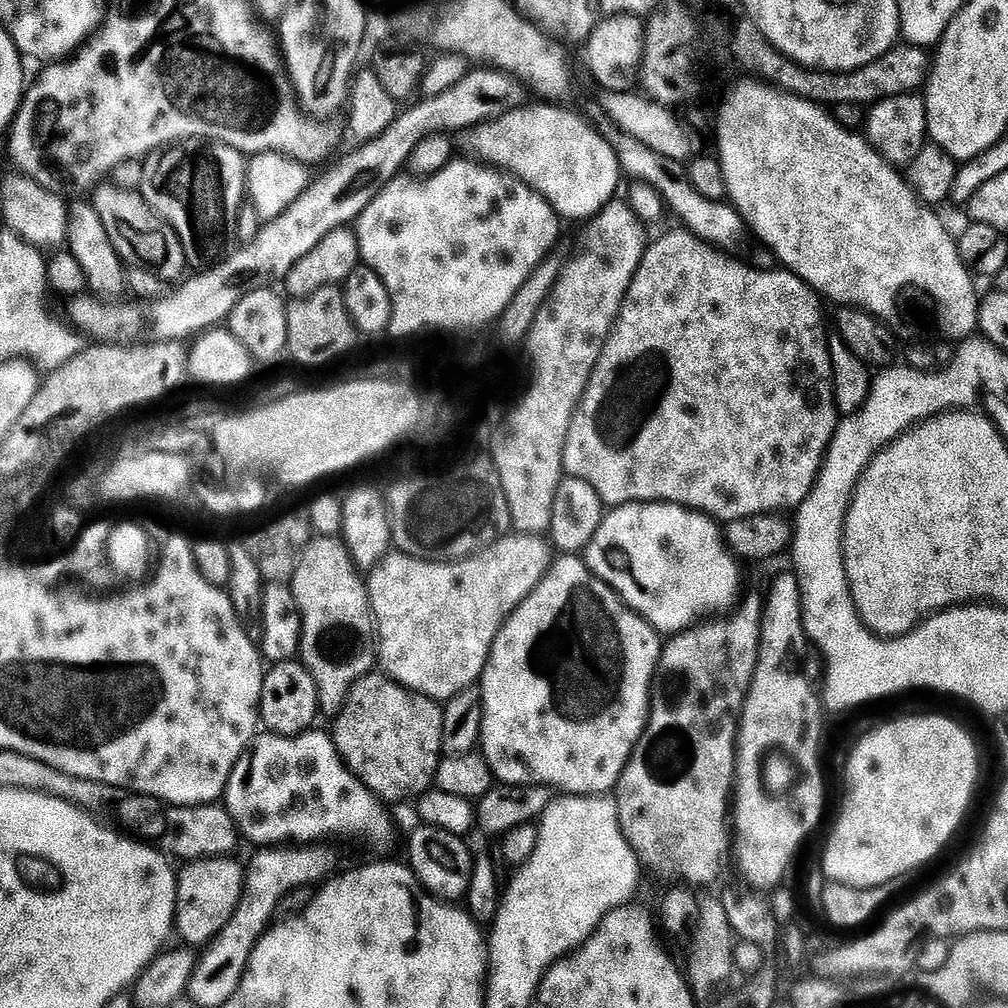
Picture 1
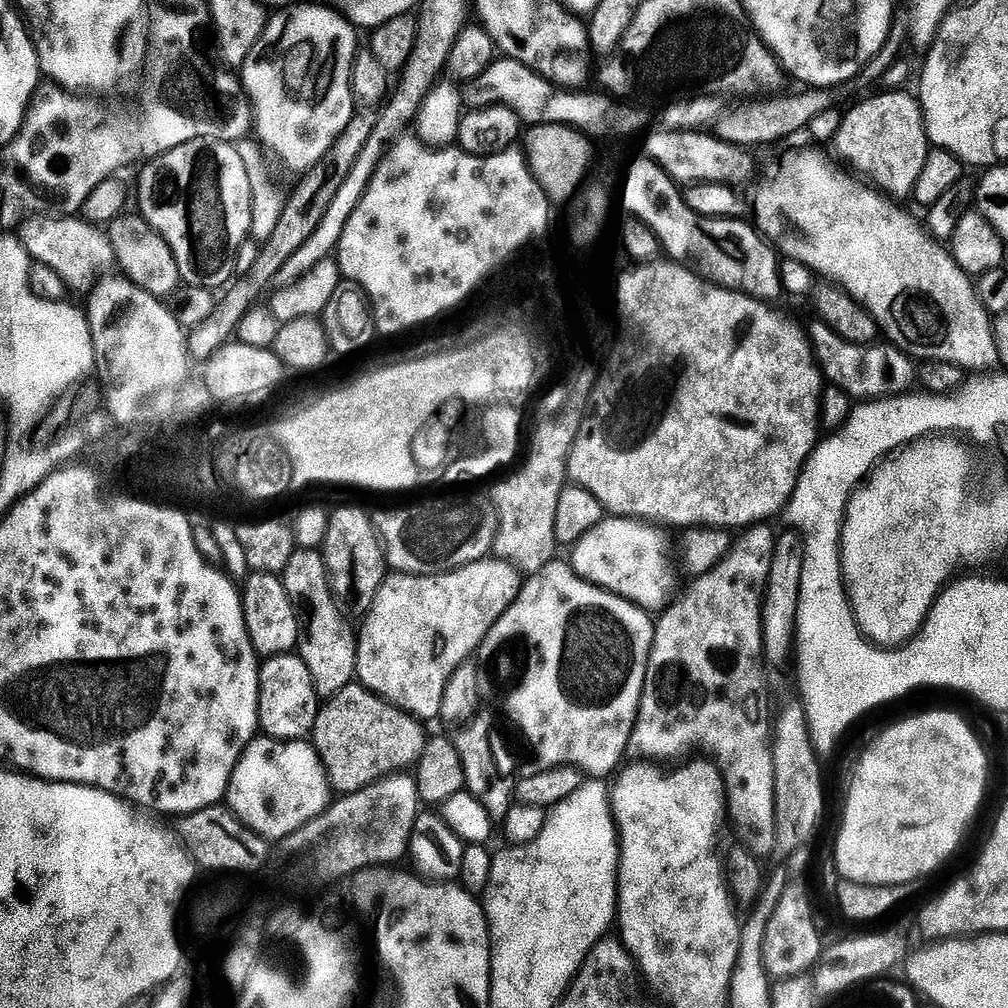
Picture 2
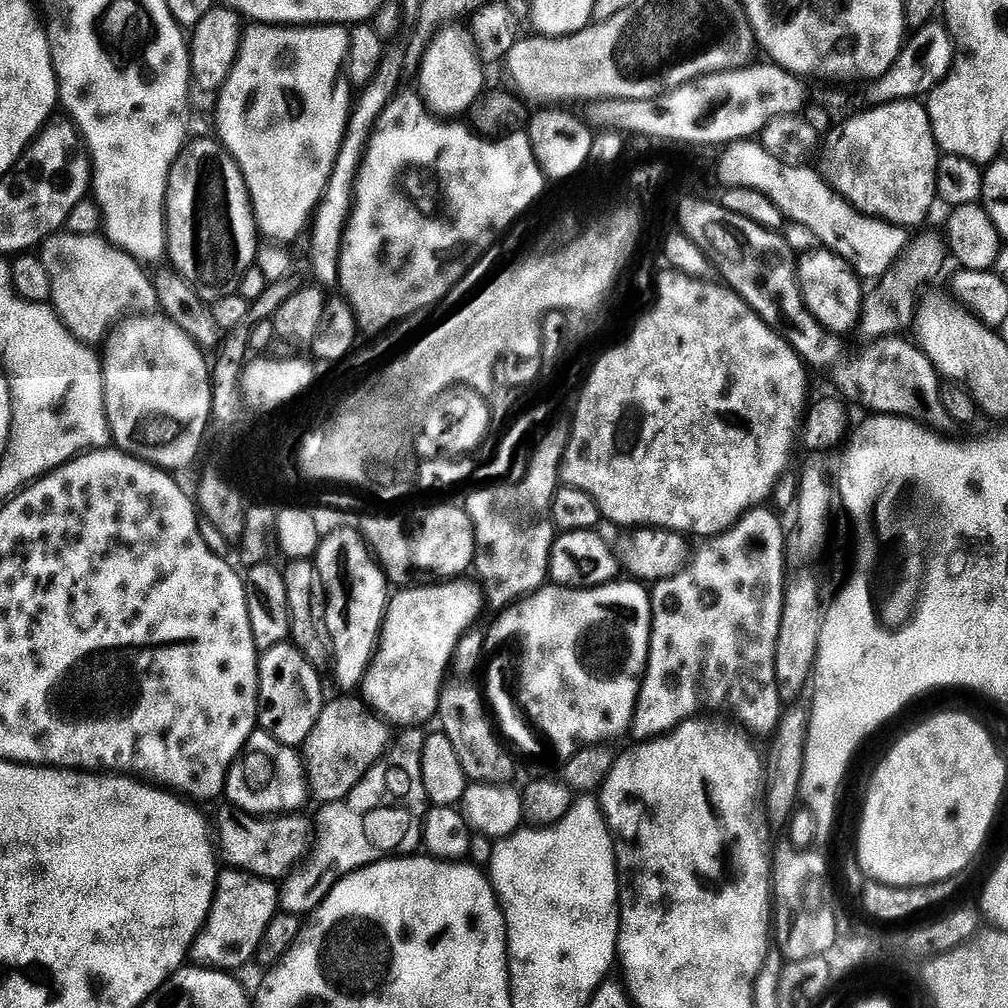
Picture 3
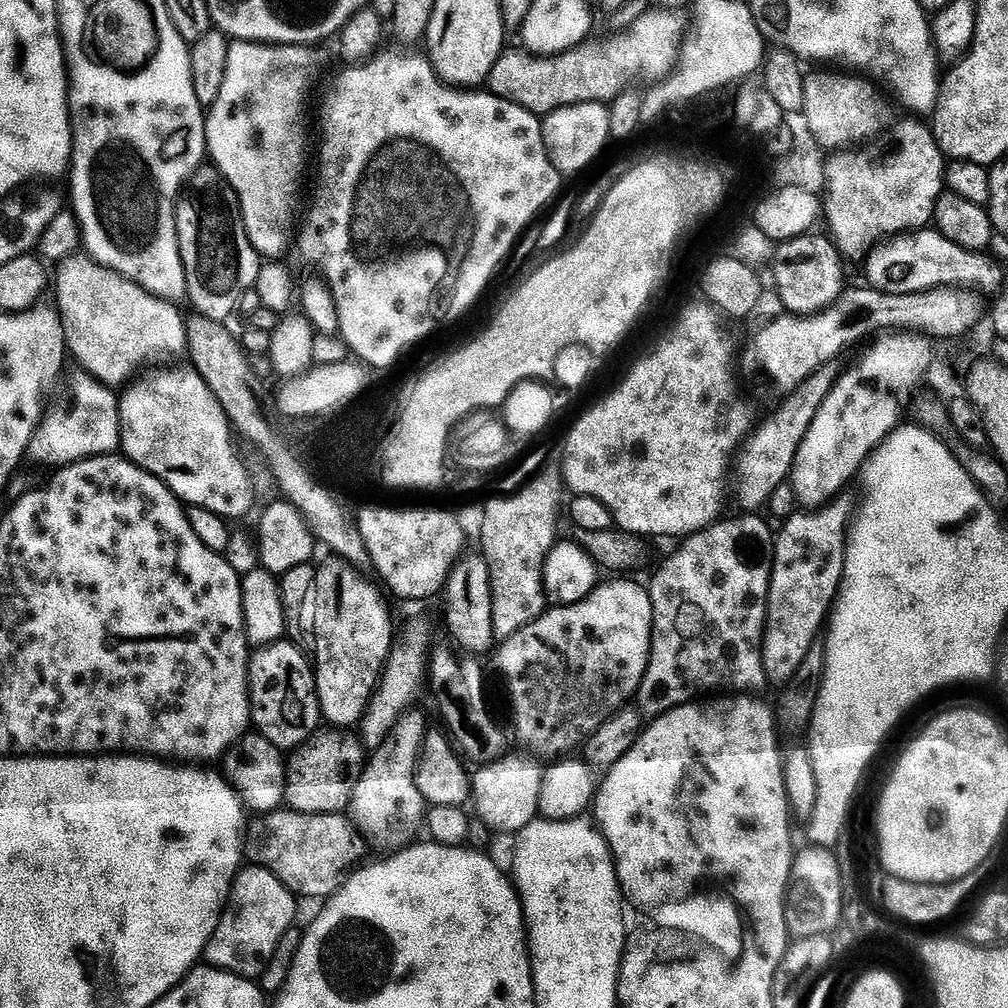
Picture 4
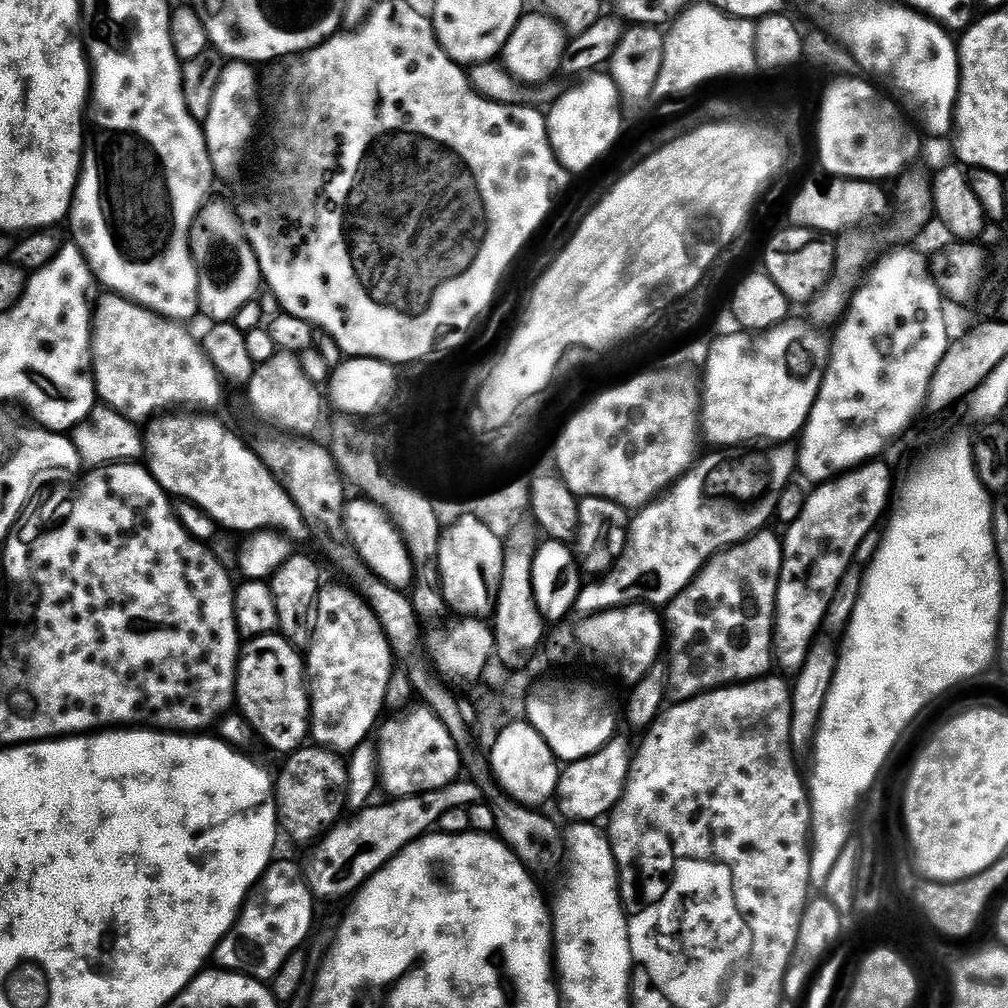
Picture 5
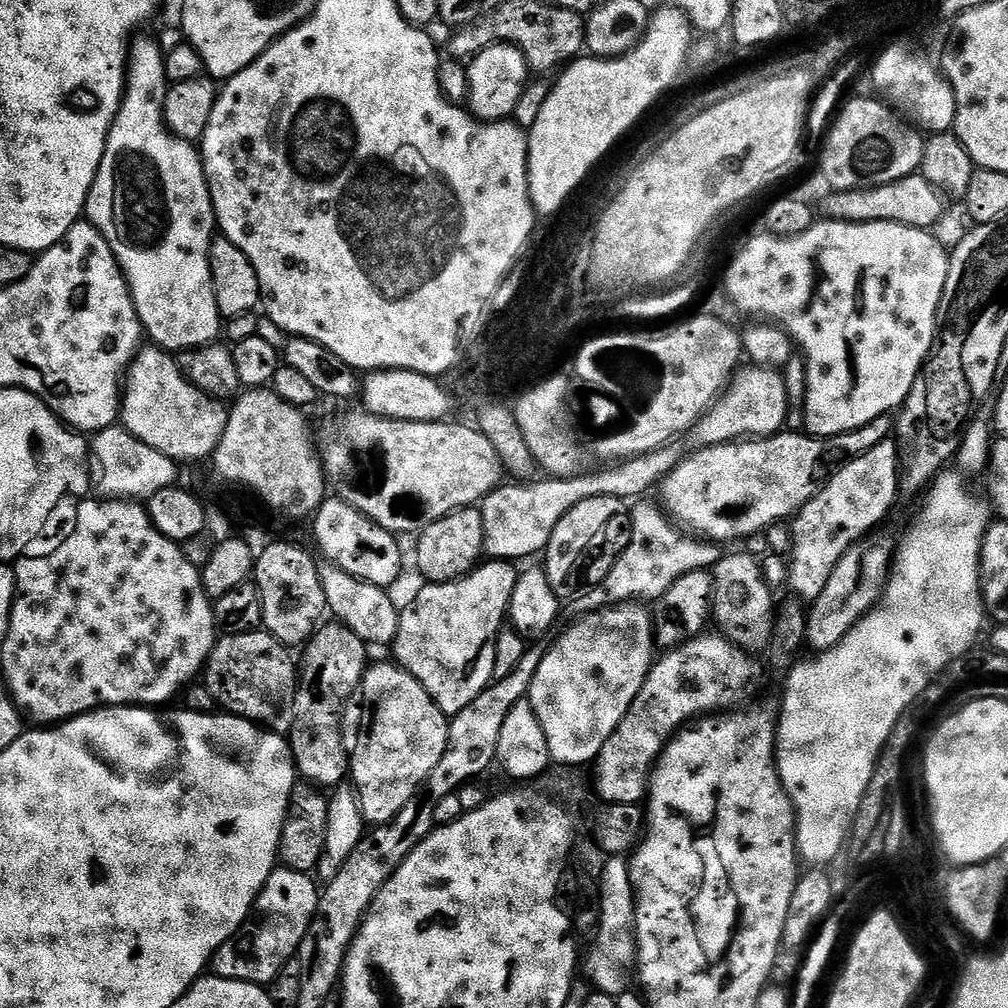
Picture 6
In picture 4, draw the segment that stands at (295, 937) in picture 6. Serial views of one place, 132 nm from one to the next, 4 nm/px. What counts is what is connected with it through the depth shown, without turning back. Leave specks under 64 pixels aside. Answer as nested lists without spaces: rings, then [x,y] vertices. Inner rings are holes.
[[[245,867],[232,884],[232,894],[220,927],[208,944],[206,960],[213,968],[233,972],[247,980],[256,982],[268,968],[268,963],[276,956],[284,935],[296,920],[298,897],[291,892],[269,868]]]

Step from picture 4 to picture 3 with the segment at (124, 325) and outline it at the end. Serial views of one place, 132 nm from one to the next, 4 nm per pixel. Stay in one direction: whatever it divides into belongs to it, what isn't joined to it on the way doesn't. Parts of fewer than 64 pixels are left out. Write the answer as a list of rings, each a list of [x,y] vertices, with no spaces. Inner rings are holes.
[[[53,235],[42,245],[42,259],[52,283],[51,307],[83,344],[103,345],[109,339],[108,331],[127,312],[148,312],[157,307],[158,288],[148,281],[147,271],[132,256],[113,248],[103,235]]]

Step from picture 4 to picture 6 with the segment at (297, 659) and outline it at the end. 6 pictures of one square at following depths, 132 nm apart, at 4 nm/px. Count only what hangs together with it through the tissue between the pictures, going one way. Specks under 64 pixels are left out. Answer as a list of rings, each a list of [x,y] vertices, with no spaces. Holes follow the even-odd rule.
[[[263,630],[227,638],[217,643],[202,676],[210,695],[225,713],[243,716],[274,732],[291,733],[298,699],[298,664],[292,661],[293,653]]]

